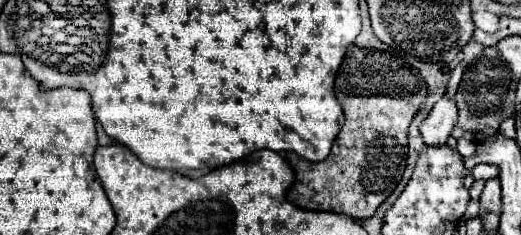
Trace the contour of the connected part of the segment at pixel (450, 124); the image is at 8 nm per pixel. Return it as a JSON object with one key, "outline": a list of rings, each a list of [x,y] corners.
{"outline":[[[444,93],[440,97],[440,101],[434,103],[430,115],[420,125],[420,133],[422,133],[424,143],[426,145],[444,145],[454,129],[456,119],[458,119],[456,101]]]}

